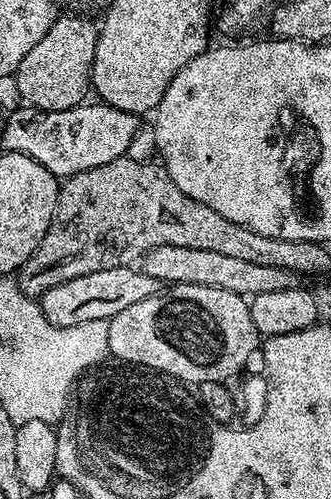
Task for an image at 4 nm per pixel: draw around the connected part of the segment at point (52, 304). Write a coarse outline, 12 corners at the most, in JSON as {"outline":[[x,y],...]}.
{"outline":[[134,266],[53,285],[41,297],[53,325],[109,321],[153,297],[158,279]]}

